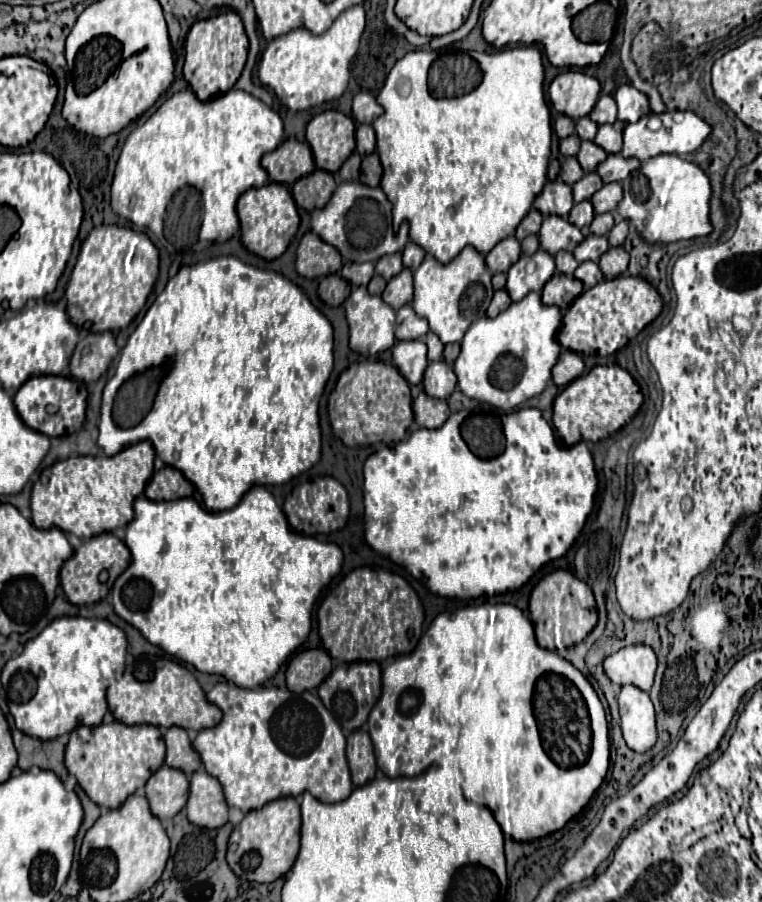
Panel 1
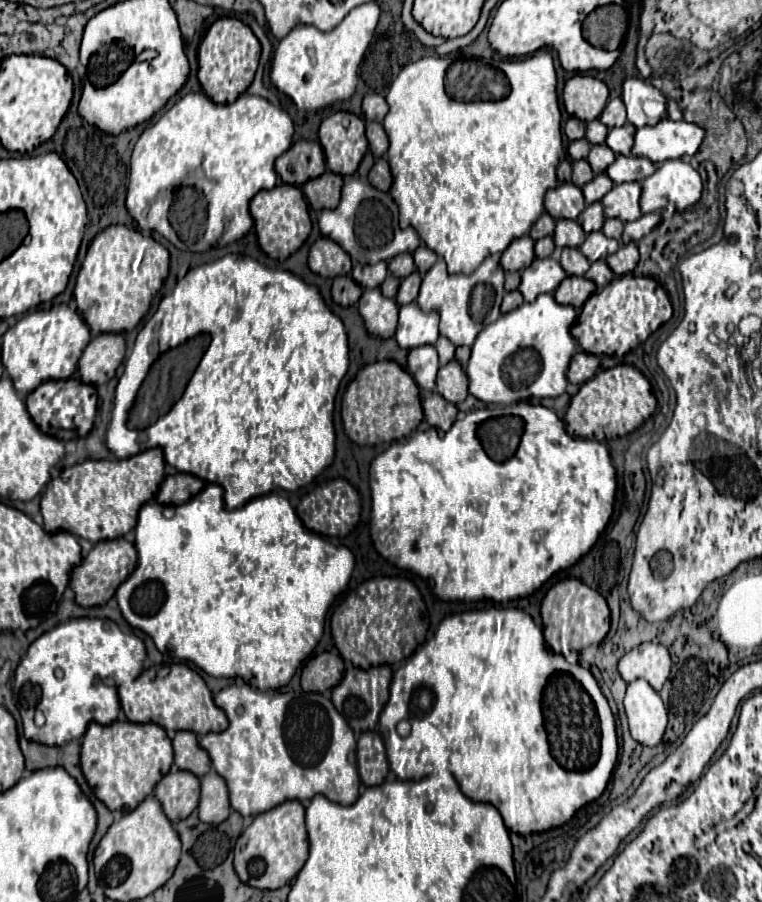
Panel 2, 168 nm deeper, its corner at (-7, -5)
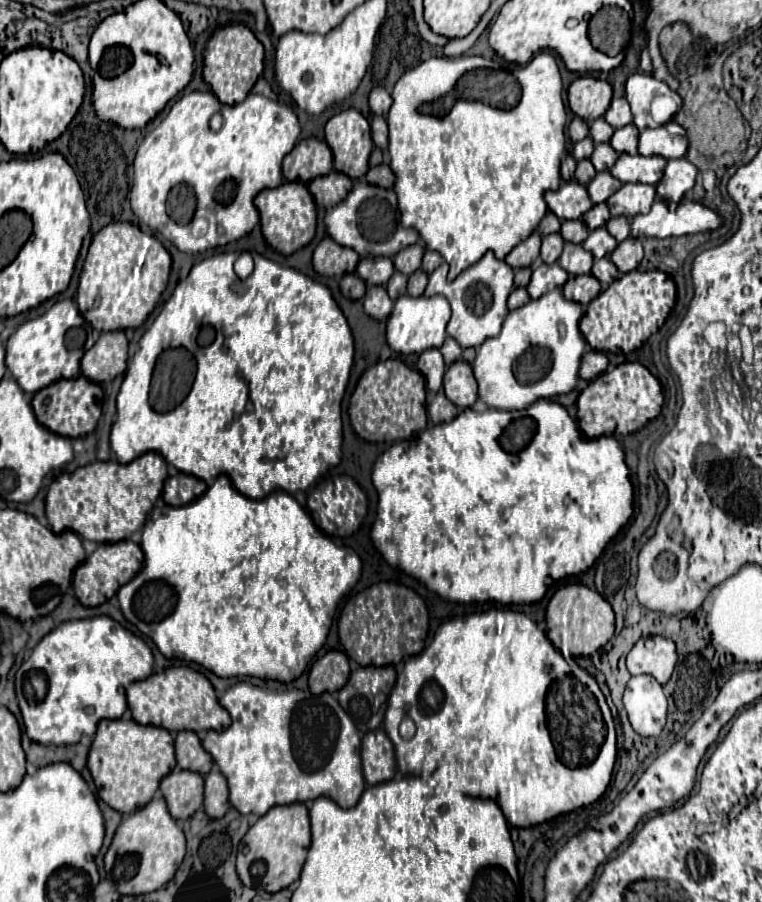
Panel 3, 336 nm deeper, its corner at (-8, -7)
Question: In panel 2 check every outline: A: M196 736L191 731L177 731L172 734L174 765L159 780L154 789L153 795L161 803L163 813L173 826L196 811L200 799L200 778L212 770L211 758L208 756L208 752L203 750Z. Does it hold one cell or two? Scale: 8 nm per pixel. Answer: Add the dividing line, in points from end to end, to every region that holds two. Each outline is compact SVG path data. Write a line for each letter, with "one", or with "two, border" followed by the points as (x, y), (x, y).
A: two, border (173, 766), (190, 771), (199, 778)

